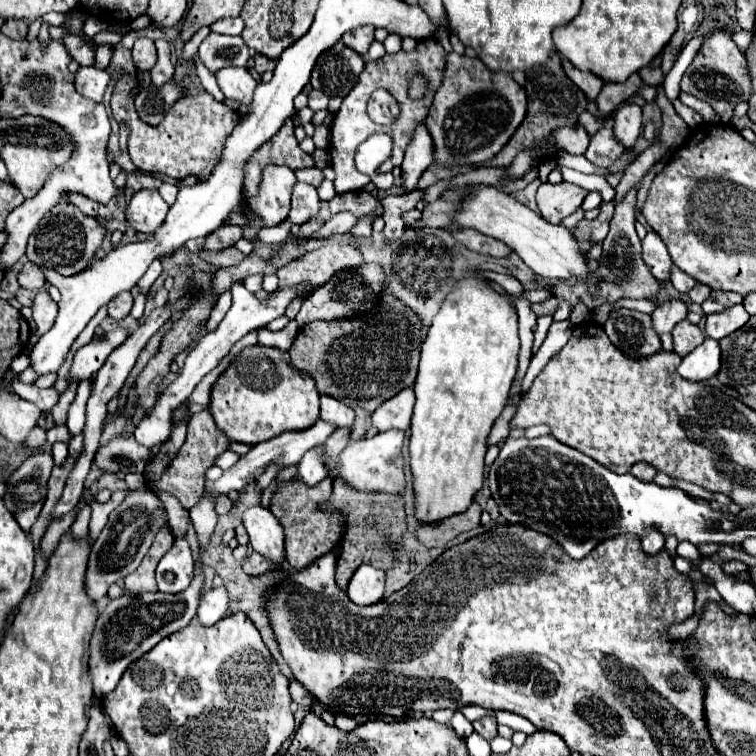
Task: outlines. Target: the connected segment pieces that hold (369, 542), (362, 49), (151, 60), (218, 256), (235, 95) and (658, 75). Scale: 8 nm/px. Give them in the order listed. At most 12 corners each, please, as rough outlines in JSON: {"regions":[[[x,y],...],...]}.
{"regions":[[[333,481],[345,517],[335,581],[391,569],[407,531],[401,497]],[[367,25],[347,31],[343,43],[367,55],[375,27]],[[137,39],[133,61],[141,71],[157,63],[151,39]],[[237,247],[219,253],[199,253],[201,259],[231,267],[239,265],[245,255]],[[245,67],[215,71],[227,99],[249,105],[257,81]],[[644,67],[639,75],[646,84],[663,84],[660,68]]]}

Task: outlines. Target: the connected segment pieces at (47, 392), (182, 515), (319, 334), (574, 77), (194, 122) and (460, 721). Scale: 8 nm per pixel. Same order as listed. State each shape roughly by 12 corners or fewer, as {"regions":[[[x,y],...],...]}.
{"regions":[[[13,379],[11,387],[19,397],[35,403],[41,411],[51,411],[59,393],[39,389]],[[159,493],[175,537],[185,535],[189,511],[173,495]],[[389,291],[371,313],[303,325],[289,355],[319,393],[371,415],[413,387],[419,317]],[[567,59],[567,77],[595,101],[603,81],[593,73],[575,69]],[[121,75],[113,117],[141,171],[203,179],[241,115],[209,93],[187,95],[157,127]],[[457,711],[451,727],[461,739],[473,733],[473,725]]]}

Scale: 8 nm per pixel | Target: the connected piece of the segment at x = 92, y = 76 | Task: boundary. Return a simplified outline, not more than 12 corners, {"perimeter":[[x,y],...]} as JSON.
{"perimeter":[[103,69],[75,73],[79,95],[101,103],[109,79]]}

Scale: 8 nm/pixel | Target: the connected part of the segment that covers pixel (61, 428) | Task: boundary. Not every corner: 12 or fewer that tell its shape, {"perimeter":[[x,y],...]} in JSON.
{"perimeter":[[55,425],[47,431],[53,445],[62,441],[69,445],[71,433],[66,425]]}

